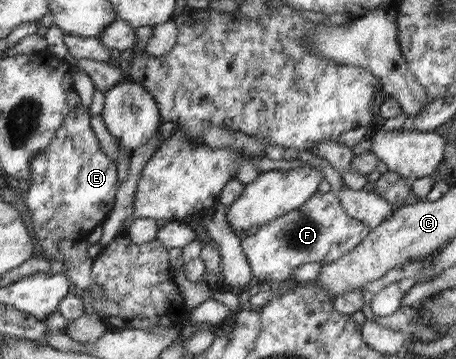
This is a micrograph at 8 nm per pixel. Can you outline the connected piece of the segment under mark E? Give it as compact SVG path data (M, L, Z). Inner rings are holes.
M79 102L79 106L73 108L73 111L65 116L61 128L57 128L55 136L51 138L51 143L47 148L31 160L29 182L31 184L27 192L21 193L23 205L27 206L29 213L31 213L33 233L39 237L37 245L41 247L42 256L49 260L53 260L53 257L56 257L59 253L61 239L73 239L75 241L90 239L91 231L100 229L107 215L111 213L120 184L119 179L117 179L117 166L115 161L111 160L105 154L105 151L101 150L99 140L91 127L90 110L85 110L85 106L81 102Z

